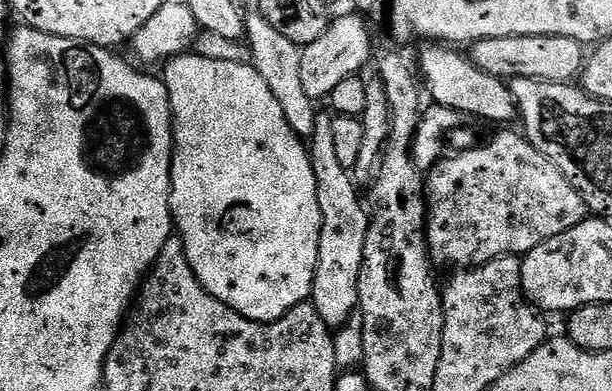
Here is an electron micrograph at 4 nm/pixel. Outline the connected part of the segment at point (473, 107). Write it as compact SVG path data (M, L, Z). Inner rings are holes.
M429 42L424 45L425 49L421 52L421 68L419 64L419 72L423 77L424 87L433 97L432 103L442 104L448 108L453 108L459 113L464 114L466 117L478 116L481 120L509 120L518 115L517 103L511 94L508 83L500 76L492 76L483 70L479 70L476 64L468 55L465 56L464 51L458 50L453 46L446 46L441 42Z

